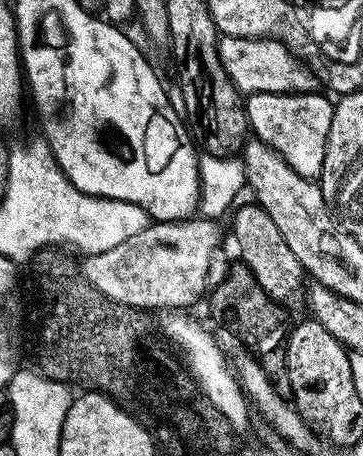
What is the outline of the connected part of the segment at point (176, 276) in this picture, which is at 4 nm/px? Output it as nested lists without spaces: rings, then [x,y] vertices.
[[[195,216],[182,222],[151,222],[141,232],[129,236],[124,243],[109,248],[106,252],[86,255],[80,265],[80,273],[106,298],[123,303],[138,310],[161,308],[160,310],[185,310],[191,307],[208,289],[209,260],[218,251],[221,232],[216,219]]]

